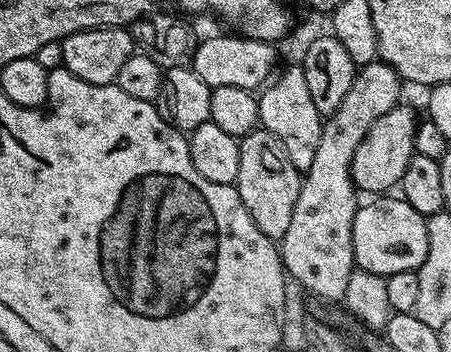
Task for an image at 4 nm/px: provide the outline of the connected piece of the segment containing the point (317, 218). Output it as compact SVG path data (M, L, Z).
M376 60L358 67L353 84L349 84L349 92L345 92L345 100L324 121L321 132L321 144L317 144L317 153L313 155L313 164L302 175L303 183L297 202L290 217L289 230L281 239L281 257L283 269L292 279L296 278L305 289L319 298L328 298L331 302L339 302L345 296L345 288L349 285L349 276L357 269L353 256L353 216L357 209L357 191L355 181L351 179L353 156L357 152L357 144L365 140L365 132L385 116L394 106L400 105L399 93L405 89L399 73L392 66Z

